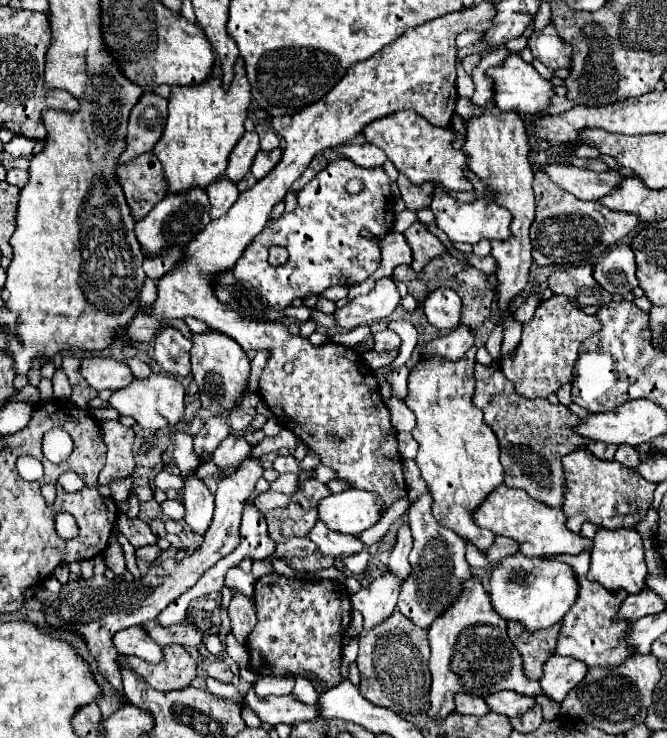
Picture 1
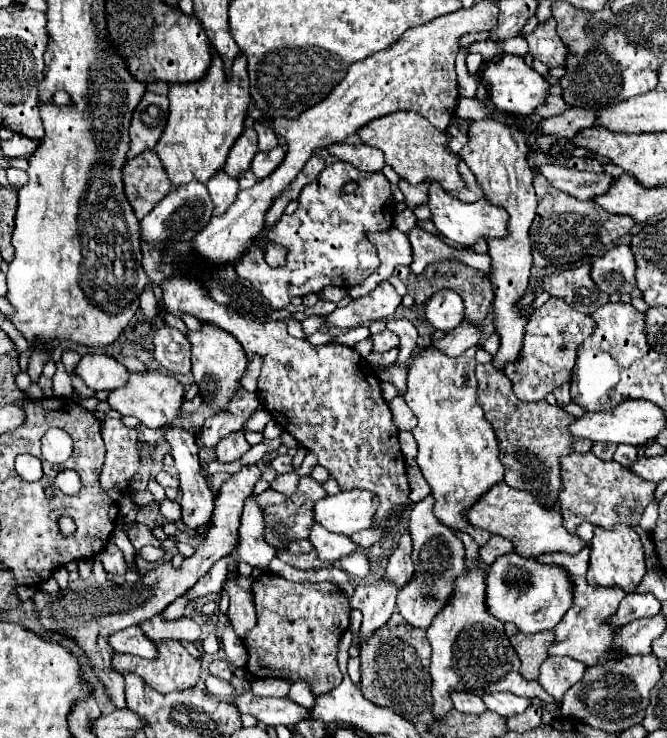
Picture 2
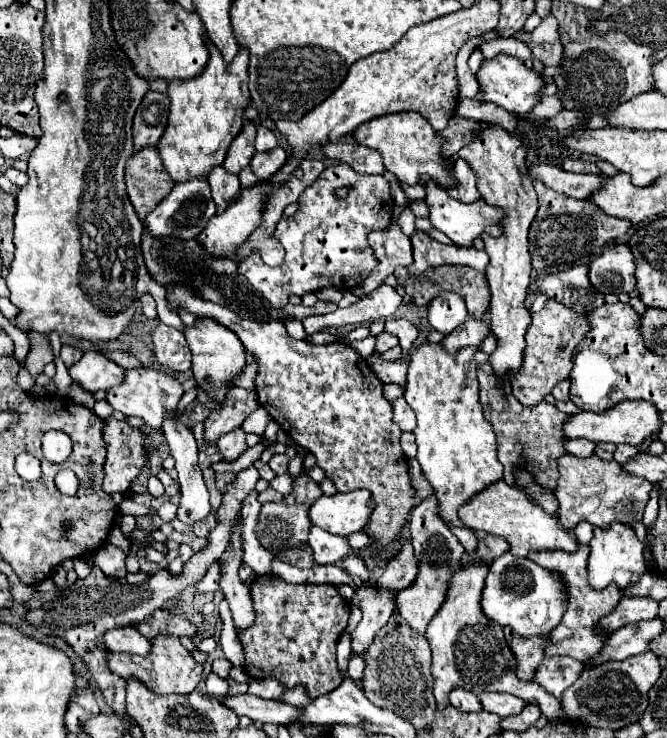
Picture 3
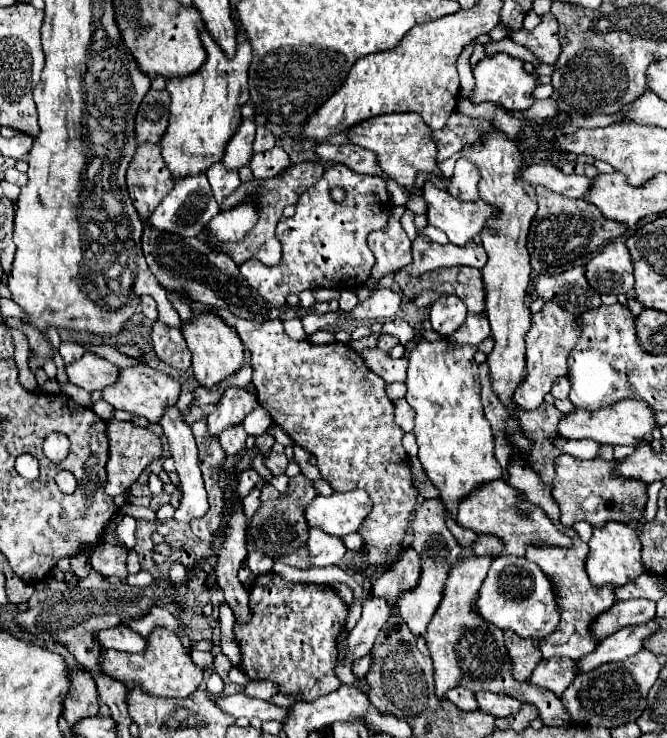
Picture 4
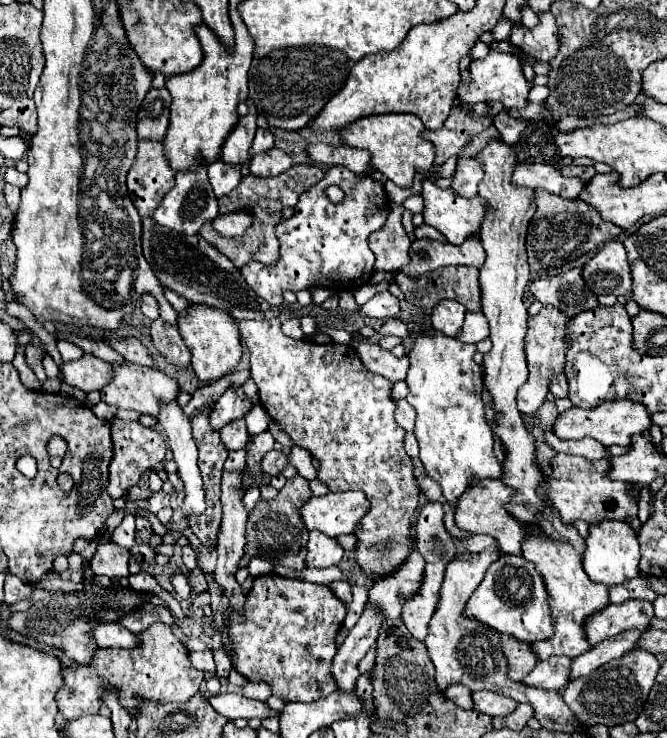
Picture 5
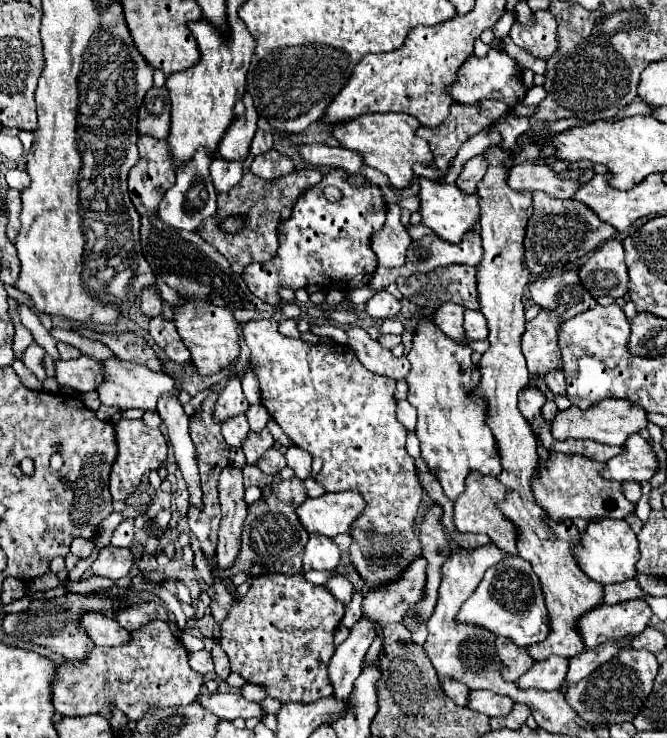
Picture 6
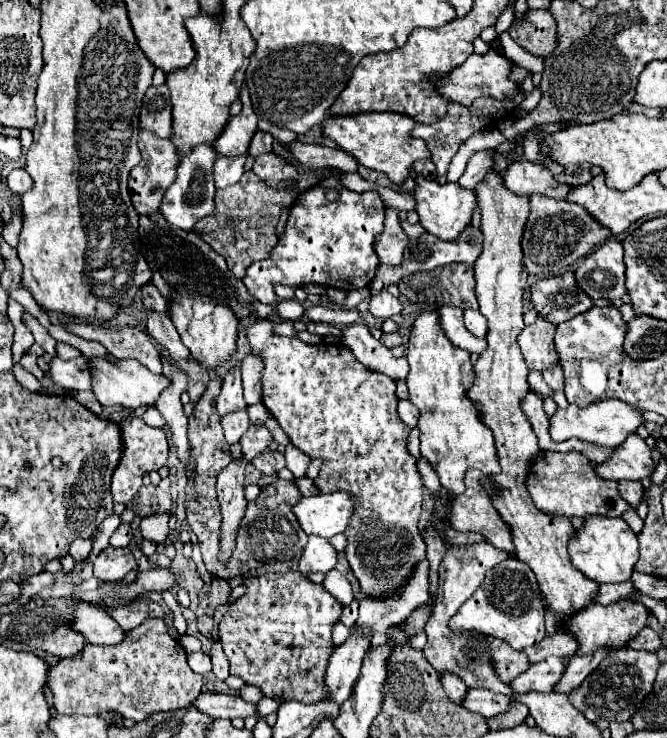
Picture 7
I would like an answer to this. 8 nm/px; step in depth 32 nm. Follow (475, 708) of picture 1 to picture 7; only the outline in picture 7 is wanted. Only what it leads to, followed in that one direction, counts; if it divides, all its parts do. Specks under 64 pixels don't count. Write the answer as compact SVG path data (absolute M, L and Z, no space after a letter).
M444 672L444 674L440 676L440 682L442 682L442 686L444 686L446 696L448 696L452 702L460 704L462 698L464 698L464 694L466 694L466 690L468 690L466 684L462 682L462 678L456 678L452 672Z

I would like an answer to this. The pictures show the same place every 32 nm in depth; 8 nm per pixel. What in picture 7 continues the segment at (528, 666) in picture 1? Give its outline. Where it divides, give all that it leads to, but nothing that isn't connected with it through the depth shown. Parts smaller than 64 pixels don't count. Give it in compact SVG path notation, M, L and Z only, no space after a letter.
M494 640L490 644L490 662L492 662L492 668L494 668L496 676L502 682L512 682L518 674L522 674L530 666L524 652L512 650L502 640Z

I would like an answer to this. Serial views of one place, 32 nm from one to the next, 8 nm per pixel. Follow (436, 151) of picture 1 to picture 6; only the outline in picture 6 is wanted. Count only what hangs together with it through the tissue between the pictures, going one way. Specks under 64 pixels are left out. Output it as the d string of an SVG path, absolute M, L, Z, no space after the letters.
M362 114L360 118L348 120L348 122L338 122L330 126L330 134L340 142L342 148L354 150L364 158L364 166L376 168L384 172L392 186L396 188L406 188L414 176L412 166L416 162L428 164L432 162L432 150L426 144L426 140L418 138L414 132L420 126L416 118L410 114Z

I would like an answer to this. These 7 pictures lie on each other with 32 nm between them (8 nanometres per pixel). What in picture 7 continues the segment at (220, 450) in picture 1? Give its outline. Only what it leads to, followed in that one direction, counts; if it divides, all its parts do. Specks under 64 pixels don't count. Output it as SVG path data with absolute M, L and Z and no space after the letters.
M238 410L236 414L226 414L222 418L222 430L224 430L228 444L240 442L240 438L244 436L244 430L248 430L248 426L250 426L250 420L248 420L246 410Z

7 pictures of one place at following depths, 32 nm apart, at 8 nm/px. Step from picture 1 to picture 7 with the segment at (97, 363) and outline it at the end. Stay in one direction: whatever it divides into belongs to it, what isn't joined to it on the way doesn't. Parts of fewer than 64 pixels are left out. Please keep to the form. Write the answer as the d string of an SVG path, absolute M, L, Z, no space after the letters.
M54 356L48 376L56 386L64 390L90 390L92 386L88 360L84 360L84 356L74 360L60 360L58 356Z

